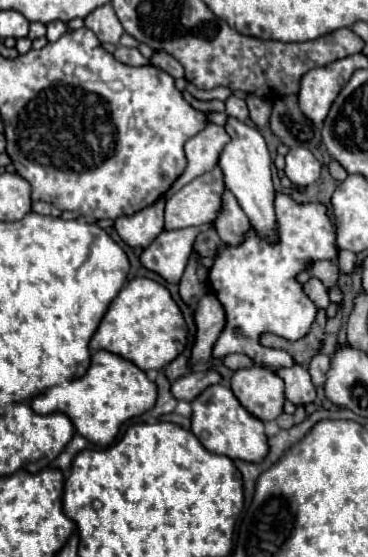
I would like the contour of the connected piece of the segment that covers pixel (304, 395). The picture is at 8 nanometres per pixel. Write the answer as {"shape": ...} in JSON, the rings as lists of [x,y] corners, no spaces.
{"shape":[[[302,365],[282,367],[278,375],[284,379],[286,385],[286,399],[294,405],[308,405],[316,399],[316,387],[310,379],[310,373]]]}

